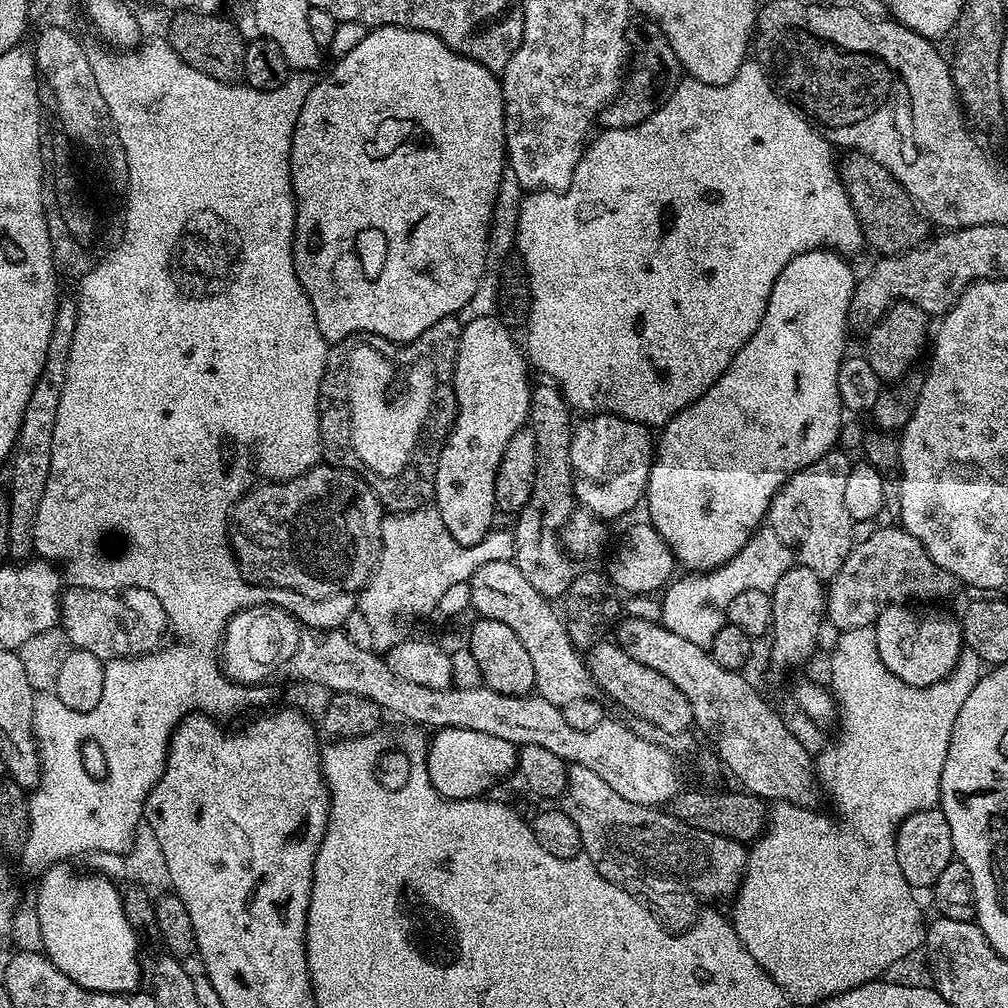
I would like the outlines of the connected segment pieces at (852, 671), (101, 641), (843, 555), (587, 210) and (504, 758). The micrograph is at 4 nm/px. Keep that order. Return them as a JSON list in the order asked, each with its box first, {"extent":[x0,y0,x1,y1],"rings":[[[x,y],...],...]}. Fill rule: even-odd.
[{"extent":[744,627,982,1006],"rings":[[[875,627],[841,632],[829,656],[832,656],[828,660],[828,676],[832,679],[830,693],[835,700],[840,729],[836,732],[836,741],[833,744],[831,741],[815,757],[814,771],[819,787],[828,791],[836,807],[837,820],[831,820],[812,808],[777,803],[773,807],[776,809],[773,812],[771,809],[767,817],[762,834],[776,836],[776,844],[772,844],[772,848],[784,848],[780,840],[788,840],[788,848],[792,848],[792,852],[788,852],[788,864],[784,864],[784,856],[780,856],[780,852],[772,852],[772,856],[754,856],[749,852],[748,864],[744,867],[745,876],[752,876],[752,868],[776,868],[776,872],[780,872],[780,868],[788,868],[788,876],[796,876],[796,880],[792,880],[792,892],[796,892],[796,884],[804,884],[804,880],[800,880],[800,876],[804,876],[804,868],[808,868],[812,876],[820,876],[820,880],[812,880],[812,884],[820,884],[820,952],[816,952],[816,944],[812,944],[812,952],[776,952],[772,944],[768,944],[768,948],[764,948],[764,944],[745,944],[750,958],[766,970],[769,978],[796,1006],[819,1006],[822,1001],[840,992],[881,979],[887,968],[894,967],[911,952],[919,953],[923,949],[926,919],[916,905],[917,893],[908,885],[906,878],[902,878],[902,869],[896,857],[896,831],[910,814],[939,805],[940,775],[942,766],[946,766],[950,734],[954,730],[958,710],[962,710],[962,702],[966,702],[970,690],[974,690],[982,675],[982,661],[978,654],[965,647],[954,670],[950,670],[942,682],[925,688],[903,684],[890,674],[890,670],[886,670],[878,654]],[[804,848],[812,848],[812,852],[804,856]]]},{"extent":[60,587,130,662],"rings":[[[67,587],[61,595],[60,623],[70,640],[69,645],[88,650],[103,662],[125,657],[129,653],[130,636],[122,622],[123,599],[107,589],[71,587]]]},{"extent":[766,451,854,577],"rings":[[[840,451],[827,452],[810,466],[792,475],[774,494],[766,517],[767,527],[772,535],[782,538],[784,545],[792,551],[793,557],[800,558],[804,547],[811,540],[816,540],[808,552],[809,560],[806,560],[806,564],[814,570],[814,574],[821,577],[825,572],[829,577],[838,574],[854,543],[854,521],[850,518],[850,510],[846,510],[846,481],[852,462]]]},{"extent":[488,62,864,426],"rings":[[[746,62],[738,70],[738,74],[730,81],[722,86],[714,86],[713,84],[703,84],[691,78],[681,79],[680,85],[674,90],[674,94],[670,94],[670,98],[665,104],[654,114],[650,114],[650,118],[646,118],[646,122],[642,122],[638,126],[630,126],[629,128],[610,128],[601,131],[601,136],[597,135],[595,139],[589,143],[584,149],[582,158],[578,162],[578,166],[572,175],[572,186],[567,192],[533,192],[525,195],[524,201],[520,204],[520,196],[522,197],[522,189],[518,178],[511,172],[505,171],[504,177],[500,180],[498,186],[498,194],[496,201],[492,207],[492,217],[490,218],[490,226],[488,227],[488,243],[493,249],[496,248],[503,254],[508,254],[515,249],[521,260],[523,260],[526,270],[528,271],[528,281],[532,287],[532,305],[528,311],[528,323],[522,348],[526,353],[526,360],[533,369],[536,368],[540,372],[545,372],[547,379],[551,383],[557,385],[560,389],[561,396],[564,397],[569,409],[575,410],[580,414],[595,413],[612,413],[622,419],[633,420],[636,423],[645,424],[647,426],[663,426],[667,424],[670,418],[674,418],[686,406],[690,406],[702,394],[706,394],[706,390],[710,390],[710,386],[715,382],[723,372],[730,366],[730,362],[738,354],[738,350],[742,350],[744,343],[754,334],[754,330],[758,330],[758,326],[762,322],[762,314],[768,305],[770,298],[770,290],[774,286],[774,282],[778,278],[778,274],[782,274],[782,270],[792,259],[798,254],[809,252],[815,248],[829,248],[841,254],[849,254],[855,248],[863,249],[864,233],[860,230],[860,223],[856,220],[856,215],[852,209],[851,202],[848,201],[848,195],[843,186],[840,185],[840,174],[838,171],[837,157],[832,157],[834,153],[833,145],[829,144],[801,113],[797,112],[779,92],[774,90],[774,85],[768,79],[763,68],[759,63]]]},{"extent":[426,729,518,800],"rings":[[[439,729],[426,748],[428,780],[437,793],[447,800],[471,800],[485,795],[486,789],[508,772],[513,773],[518,755],[510,741],[470,729]]]}]

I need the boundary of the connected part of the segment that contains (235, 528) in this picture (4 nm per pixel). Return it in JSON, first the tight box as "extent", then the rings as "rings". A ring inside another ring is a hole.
{"extent":[230,462,382,600],"rings":[[[321,462],[309,472],[304,472],[292,480],[283,482],[260,482],[251,490],[244,493],[236,501],[230,517],[230,547],[235,555],[241,573],[247,574],[253,581],[263,582],[273,588],[286,588],[290,592],[296,592],[299,596],[305,596],[311,600],[321,600],[337,596],[343,592],[359,593],[360,589],[368,583],[372,577],[372,570],[378,555],[378,537],[380,535],[380,522],[382,519],[382,505],[375,492],[367,487],[363,479],[359,480],[351,471],[333,468],[327,462]]]}

